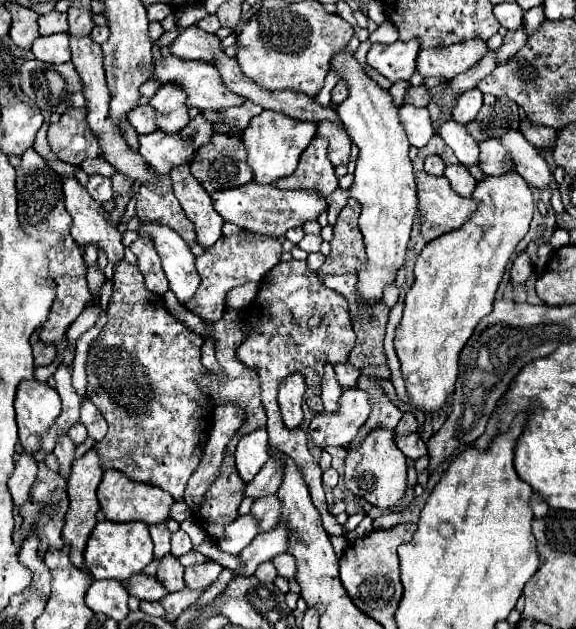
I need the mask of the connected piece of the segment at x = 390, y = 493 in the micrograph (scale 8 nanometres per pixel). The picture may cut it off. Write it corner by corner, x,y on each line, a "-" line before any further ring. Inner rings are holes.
372,429
358,447
348,449
344,463
344,485
354,495
380,509
390,509
398,503
406,491
406,457
394,445
394,431

